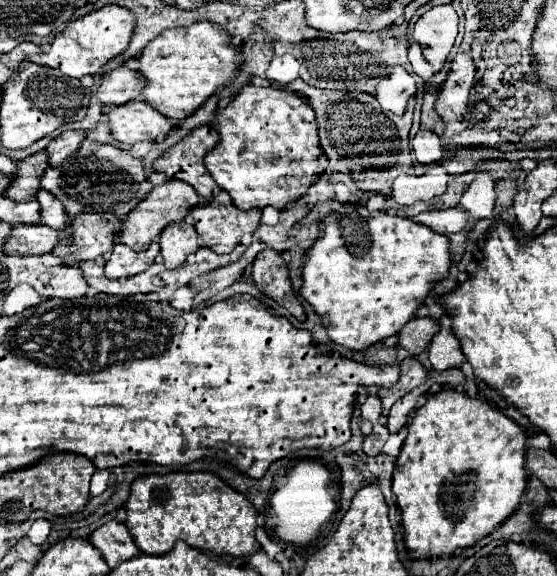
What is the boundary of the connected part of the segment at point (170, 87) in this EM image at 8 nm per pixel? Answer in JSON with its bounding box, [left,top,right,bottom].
[137,22,243,120]

